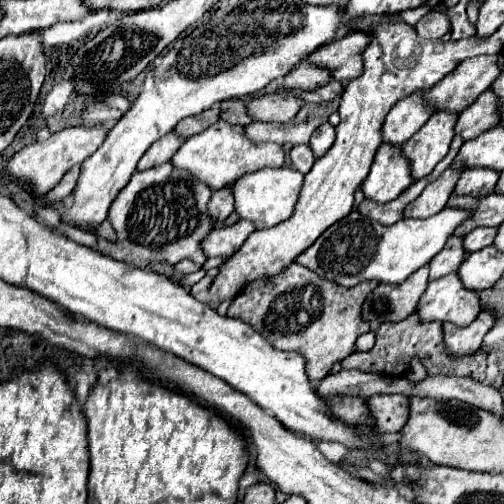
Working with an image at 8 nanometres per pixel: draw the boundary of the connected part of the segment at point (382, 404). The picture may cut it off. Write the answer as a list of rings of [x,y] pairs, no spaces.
[[[378,394],[366,398],[378,432],[400,432],[408,420],[408,398],[402,394]]]

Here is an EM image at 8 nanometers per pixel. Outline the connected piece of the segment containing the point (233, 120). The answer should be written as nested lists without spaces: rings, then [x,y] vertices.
[[[224,100],[220,102],[220,120],[228,122],[228,124],[240,124],[246,126],[248,122],[252,122],[252,118],[248,118],[246,108],[244,108],[246,100]]]

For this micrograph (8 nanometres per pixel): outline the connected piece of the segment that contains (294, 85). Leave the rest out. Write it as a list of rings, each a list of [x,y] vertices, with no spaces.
[[[300,62],[284,76],[282,88],[284,90],[316,90],[328,82],[330,82],[330,76],[324,68]]]

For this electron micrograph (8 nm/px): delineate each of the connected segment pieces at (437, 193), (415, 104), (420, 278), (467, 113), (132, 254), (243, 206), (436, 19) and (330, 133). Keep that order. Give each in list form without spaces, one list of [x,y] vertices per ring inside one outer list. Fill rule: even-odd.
[[[448,168],[438,180],[430,182],[424,188],[424,192],[412,204],[408,204],[408,208],[404,210],[404,218],[428,218],[428,216],[440,212],[446,206],[460,174],[462,174],[462,170]]]
[[[422,92],[400,100],[384,120],[384,144],[404,144],[412,134],[420,130],[420,126],[432,116],[432,112],[434,110],[428,108],[422,100]]]
[[[428,266],[420,268],[404,284],[376,286],[362,308],[362,318],[368,322],[400,322],[416,310],[416,304],[428,286]]]
[[[486,90],[472,106],[468,106],[458,116],[454,134],[462,140],[474,140],[494,126],[498,126],[498,98],[490,90]]]
[[[170,162],[144,172],[134,172],[108,212],[108,220],[112,222],[118,240],[98,244],[98,250],[106,256],[132,262],[140,268],[146,268],[154,262],[176,264],[184,258],[202,266],[206,256],[200,252],[200,242],[212,228],[216,228],[206,212],[210,196],[212,190],[206,184],[200,184],[186,170],[174,168]]]
[[[260,168],[256,172],[248,172],[242,178],[238,178],[230,188],[234,194],[234,212],[242,220],[250,220],[256,224],[258,230],[262,228],[272,228],[272,224],[284,222],[298,200],[298,192],[302,188],[304,176],[298,170],[292,168]]]
[[[428,12],[428,16],[422,16],[416,24],[416,32],[420,38],[442,38],[450,30],[450,22],[442,12]]]
[[[330,122],[322,124],[310,138],[310,148],[314,152],[316,158],[320,158],[324,152],[328,152],[328,148],[334,144],[334,138],[336,138],[336,130]]]

